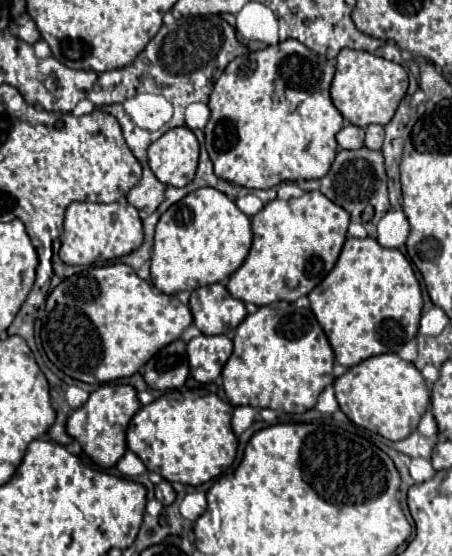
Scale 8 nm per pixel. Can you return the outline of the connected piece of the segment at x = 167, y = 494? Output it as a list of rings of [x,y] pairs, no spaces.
[[[162,480],[158,486],[156,486],[156,498],[162,502],[162,504],[172,504],[174,498],[176,498],[176,492],[172,488],[172,484],[168,480]]]

